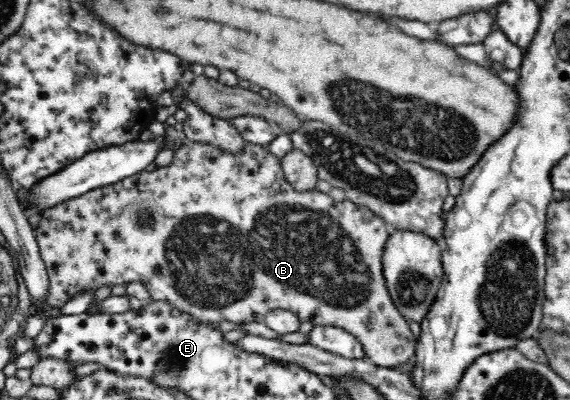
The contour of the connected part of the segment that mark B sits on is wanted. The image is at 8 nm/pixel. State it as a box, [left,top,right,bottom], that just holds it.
[33,141,415,368]

